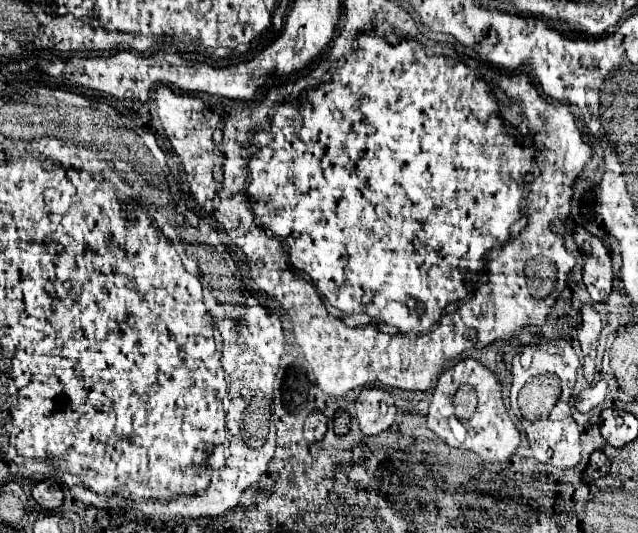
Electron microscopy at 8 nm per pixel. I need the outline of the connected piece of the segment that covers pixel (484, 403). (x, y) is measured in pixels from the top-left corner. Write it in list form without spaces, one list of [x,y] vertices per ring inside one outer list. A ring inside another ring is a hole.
[[[471,357],[461,359],[455,367],[441,373],[437,387],[433,391],[429,411],[427,411],[427,425],[447,445],[459,447],[459,449],[469,449],[469,451],[481,455],[485,461],[505,461],[519,447],[519,429],[515,427],[515,423],[511,421],[511,417],[505,411],[499,381],[483,363],[479,363],[477,359],[471,359]],[[461,385],[471,385],[477,395],[477,407],[469,419],[467,417],[461,419],[453,407],[453,397]]]

